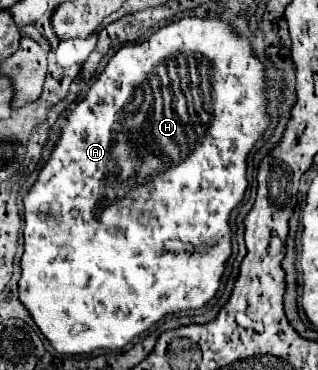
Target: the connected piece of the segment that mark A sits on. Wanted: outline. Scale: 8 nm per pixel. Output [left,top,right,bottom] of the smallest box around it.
[19,18,269,354]

